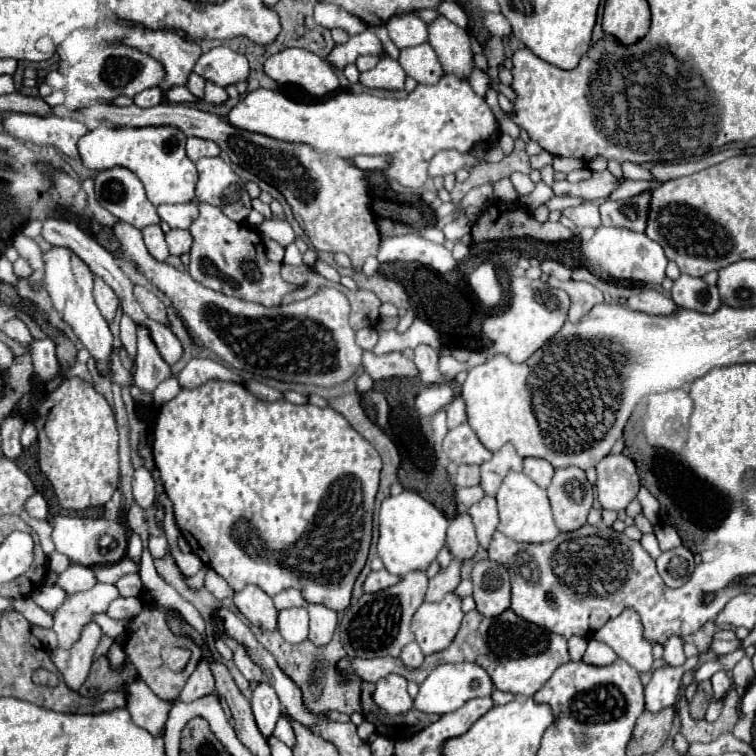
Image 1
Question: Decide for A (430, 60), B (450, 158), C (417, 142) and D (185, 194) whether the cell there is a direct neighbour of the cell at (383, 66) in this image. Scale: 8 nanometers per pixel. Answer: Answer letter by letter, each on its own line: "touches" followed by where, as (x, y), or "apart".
A: touches (401, 66)
B: apart
C: touches (385, 89)
D: apart

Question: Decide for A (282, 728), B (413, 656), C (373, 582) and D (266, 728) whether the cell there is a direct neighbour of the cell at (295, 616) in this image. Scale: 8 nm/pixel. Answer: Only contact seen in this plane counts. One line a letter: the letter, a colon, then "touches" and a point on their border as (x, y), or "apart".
A: apart
B: apart
C: apart
D: apart

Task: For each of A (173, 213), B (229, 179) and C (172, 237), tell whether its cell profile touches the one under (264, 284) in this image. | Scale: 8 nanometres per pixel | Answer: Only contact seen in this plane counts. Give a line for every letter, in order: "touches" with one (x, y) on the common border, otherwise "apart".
A: touches (196, 217)
B: touches (222, 210)
C: touches (191, 240)

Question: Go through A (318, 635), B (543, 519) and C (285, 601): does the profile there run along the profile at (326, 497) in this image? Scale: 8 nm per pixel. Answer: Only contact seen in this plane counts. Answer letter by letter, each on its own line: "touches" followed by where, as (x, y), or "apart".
A: touches (324, 606)
B: apart
C: touches (294, 588)

